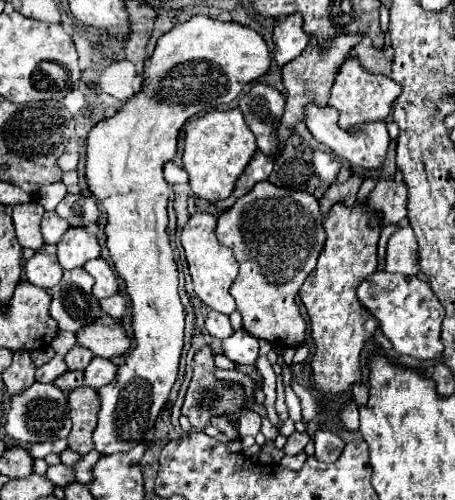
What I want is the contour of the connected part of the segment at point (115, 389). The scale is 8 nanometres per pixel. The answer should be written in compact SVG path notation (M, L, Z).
M193 16L191 20L177 24L171 32L157 40L157 48L145 62L145 82L143 90L135 94L121 110L103 122L99 122L87 138L87 184L93 196L101 202L107 214L107 248L119 276L127 284L127 294L133 304L133 330L135 348L129 350L127 362L119 366L117 376L111 384L99 388L101 410L99 424L93 434L95 450L101 454L129 452L139 442L145 440L155 424L157 414L167 402L169 390L177 378L179 356L183 350L183 322L185 312L177 296L177 264L173 260L173 250L165 234L167 228L167 200L169 186L163 180L163 164L169 162L177 152L177 140L181 126L195 114L217 108L221 104L231 104L247 84L257 82L269 72L271 56L261 34L241 26L237 22L221 22L209 16Z

